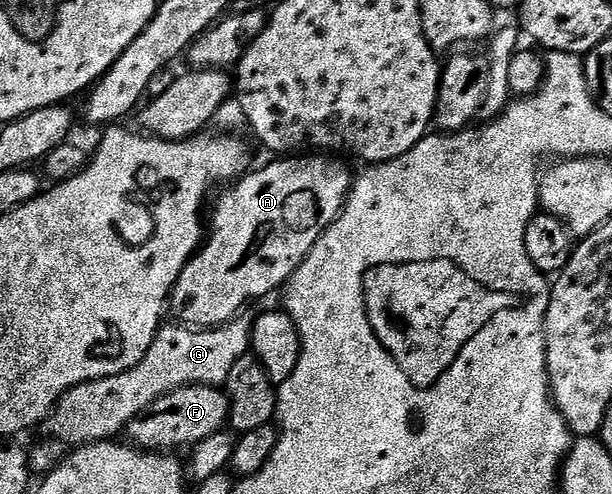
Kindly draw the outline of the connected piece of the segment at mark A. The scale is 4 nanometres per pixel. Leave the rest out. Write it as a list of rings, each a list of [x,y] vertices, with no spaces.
[[[285,156],[273,161],[277,162],[238,178],[218,200],[213,210],[213,231],[208,231],[199,252],[173,286],[171,306],[177,309],[182,323],[193,328],[222,326],[238,317],[248,302],[265,298],[272,290],[280,291],[325,230],[341,215],[351,189],[351,174],[349,178],[348,168],[341,163],[344,161],[329,156]]]

